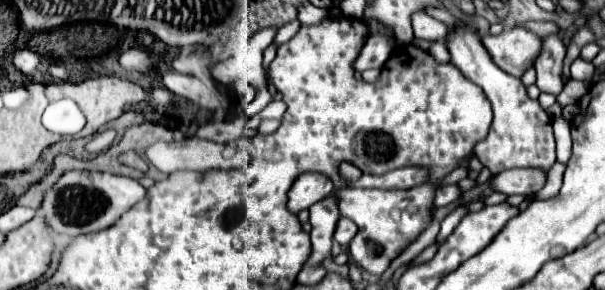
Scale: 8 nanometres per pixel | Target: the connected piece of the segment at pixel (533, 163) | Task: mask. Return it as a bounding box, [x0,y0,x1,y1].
[447,26,555,174]

